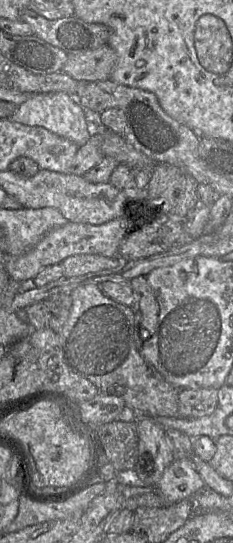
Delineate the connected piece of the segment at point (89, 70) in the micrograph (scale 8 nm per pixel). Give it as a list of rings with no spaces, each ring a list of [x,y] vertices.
[[[109,45],[70,52],[62,72],[78,81],[103,81],[111,77],[117,56]]]

